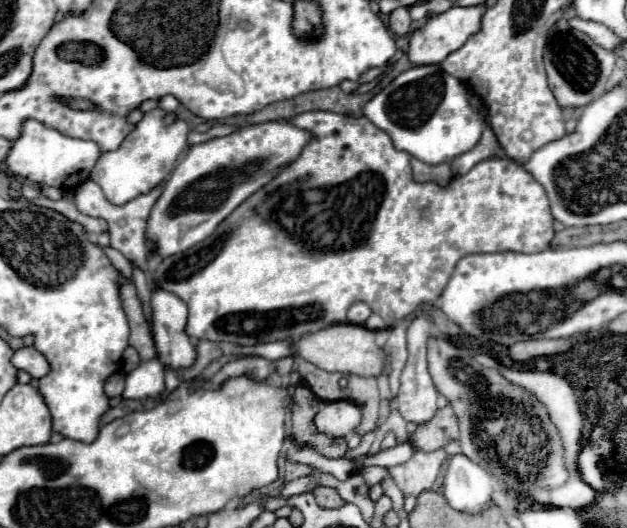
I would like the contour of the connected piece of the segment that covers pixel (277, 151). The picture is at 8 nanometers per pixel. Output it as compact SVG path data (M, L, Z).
M265 121L257 125L239 127L233 133L225 137L215 137L197 145L191 145L187 155L175 165L171 177L167 179L159 199L155 201L149 219L147 219L147 243L155 243L157 257L169 257L179 251L185 251L187 247L193 247L195 243L201 243L215 231L215 227L235 209L239 203L243 203L249 195L253 195L257 189L267 185L279 171L287 169L303 151L303 147L313 139L309 131L303 131L295 127L289 121Z

